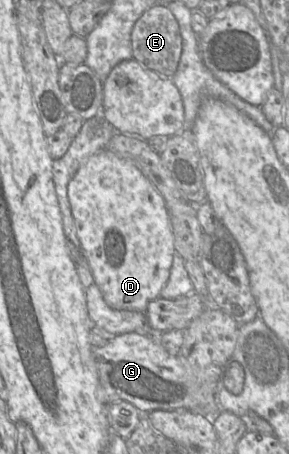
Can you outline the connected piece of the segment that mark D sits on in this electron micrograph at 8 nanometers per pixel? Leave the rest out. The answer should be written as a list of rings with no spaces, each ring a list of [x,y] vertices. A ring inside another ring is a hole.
[[[107,149],[84,162],[70,180],[67,194],[82,253],[104,301],[116,310],[145,313],[149,303],[160,297],[176,252],[166,201],[130,160]]]

